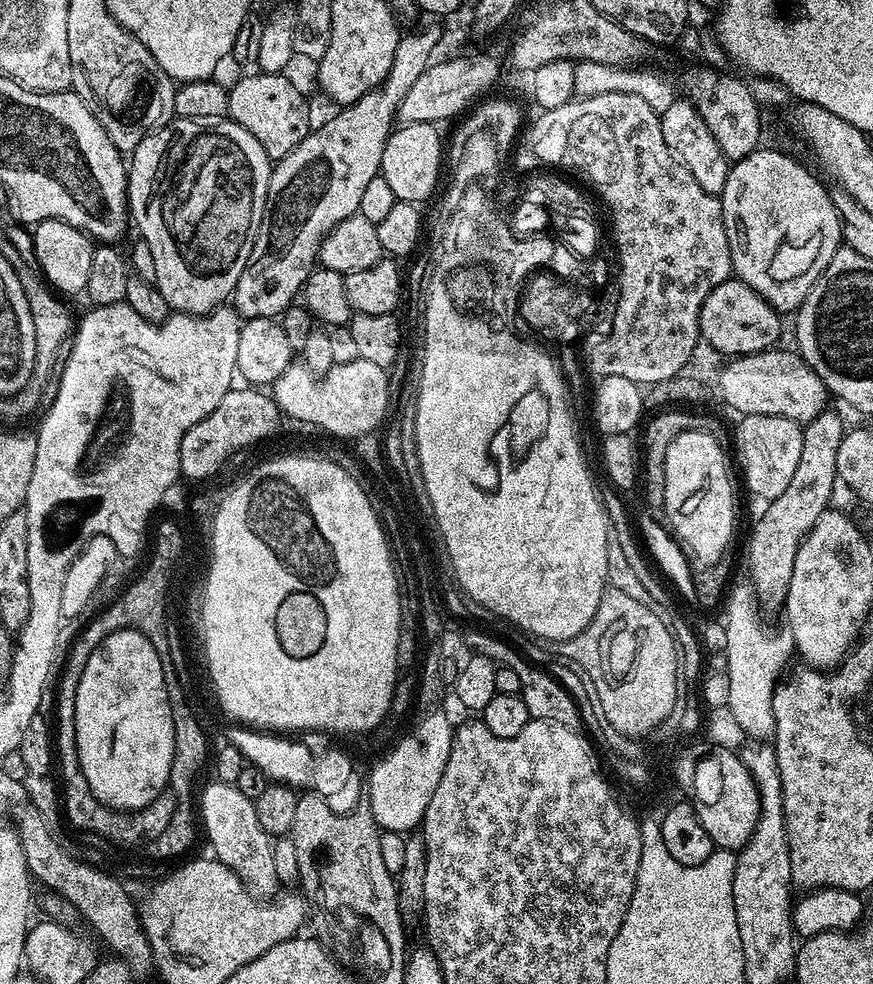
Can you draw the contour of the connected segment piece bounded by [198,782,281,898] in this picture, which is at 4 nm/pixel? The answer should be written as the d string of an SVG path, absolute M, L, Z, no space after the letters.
M211 782L204 789L198 792L198 816L202 821L202 832L208 835L208 840L212 843L215 859L221 860L226 867L234 870L238 878L248 887L249 892L261 898L275 897L281 887L278 874L274 874L274 850L272 849L273 837L268 835L268 831L258 822L256 805L253 800L246 798L242 790L238 790L234 784L221 784Z

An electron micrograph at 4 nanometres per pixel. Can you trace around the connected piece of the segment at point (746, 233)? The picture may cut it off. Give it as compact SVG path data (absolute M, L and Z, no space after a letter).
M757 147L756 151L735 161L728 169L726 186L719 194L726 242L730 242L735 279L750 286L777 312L792 314L800 307L806 294L810 294L814 282L818 282L822 270L826 270L830 258L834 258L842 246L840 215L832 201L831 191L827 187L824 189L825 181L815 171L812 173L794 157L776 148L764 147Z

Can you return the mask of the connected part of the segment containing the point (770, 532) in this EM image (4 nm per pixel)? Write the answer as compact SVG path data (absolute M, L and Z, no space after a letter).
M825 410L814 418L814 422L803 425L802 454L798 457L794 478L790 478L790 486L786 486L783 494L767 501L765 508L768 509L752 528L752 541L748 544L748 578L761 609L783 609L790 590L790 574L794 574L794 558L798 558L798 546L814 522L829 511L832 491L838 488L838 446L844 437L846 425L843 418L832 411Z

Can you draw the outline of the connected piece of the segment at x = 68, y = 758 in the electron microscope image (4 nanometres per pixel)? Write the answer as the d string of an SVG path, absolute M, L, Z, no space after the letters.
M77 635L73 639L72 649L68 652L68 661L64 664L64 673L60 676L60 689L56 692L56 724L54 720L54 748L58 753L58 776L64 779L62 784L62 812L67 823L73 829L80 825L80 808L92 808L92 797L90 782L86 782L86 774L82 774L82 766L78 762L78 746L76 745L76 691L78 682L82 678L82 670L86 670L86 662L90 654L100 645L97 640L83 640Z

